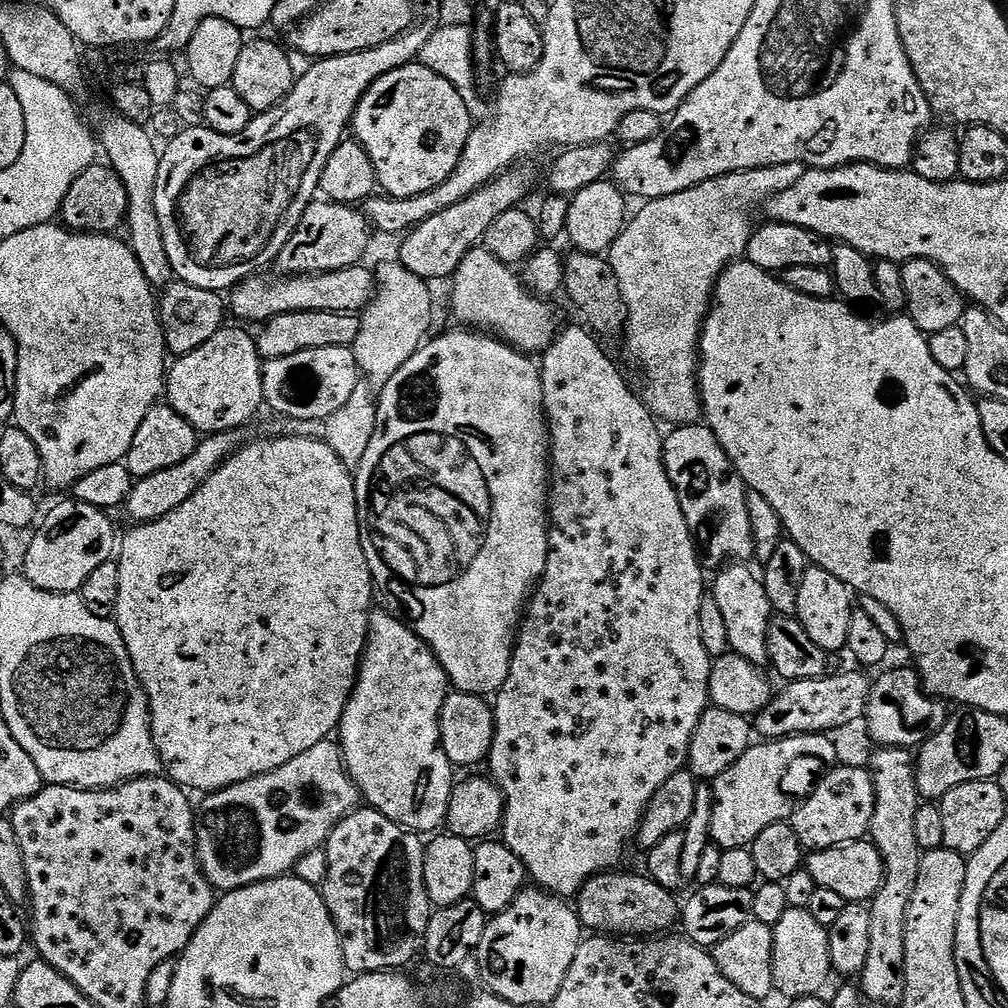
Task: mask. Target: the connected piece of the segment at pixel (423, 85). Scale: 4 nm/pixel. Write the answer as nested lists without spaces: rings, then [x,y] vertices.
[[[419,62],[382,74],[366,90],[352,115],[350,132],[370,154],[376,183],[387,195],[410,198],[426,194],[454,174],[474,127],[464,100],[465,93]]]

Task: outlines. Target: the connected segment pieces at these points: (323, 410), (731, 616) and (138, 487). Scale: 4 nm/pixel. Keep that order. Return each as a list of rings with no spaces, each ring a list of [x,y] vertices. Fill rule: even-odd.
[[[326,346],[322,350],[298,350],[298,354],[286,354],[286,358],[265,360],[262,367],[265,405],[292,420],[325,422],[349,401],[354,388],[362,383],[351,348]]]
[[[732,562],[721,567],[716,581],[711,581],[710,594],[714,602],[718,602],[722,618],[726,621],[726,638],[728,647],[737,656],[746,658],[752,664],[761,666],[768,664],[766,650],[766,626],[772,621],[773,610],[770,598],[766,598],[766,586],[759,575],[756,576],[744,562]]]
[[[235,431],[205,435],[197,443],[194,454],[186,458],[186,462],[178,462],[178,466],[170,466],[170,470],[158,470],[158,474],[139,477],[133,483],[132,492],[126,501],[126,509],[128,508],[129,514],[133,516],[133,521],[157,520],[170,514],[170,510],[182,506],[182,502],[193,496],[206,482],[206,478],[210,478],[212,471],[220,467],[236,451],[238,447],[236,436]]]

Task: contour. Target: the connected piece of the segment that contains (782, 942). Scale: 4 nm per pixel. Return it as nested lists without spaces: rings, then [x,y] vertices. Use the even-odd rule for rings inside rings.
[[[788,908],[782,918],[772,925],[774,938],[774,989],[781,992],[788,1002],[801,1000],[807,996],[820,996],[823,988],[828,984],[828,976],[833,975],[830,962],[830,938],[827,928],[823,928],[818,921],[809,914],[807,908]]]

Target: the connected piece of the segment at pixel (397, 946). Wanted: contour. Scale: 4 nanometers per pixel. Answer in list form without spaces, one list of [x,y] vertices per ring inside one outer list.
[[[367,806],[357,807],[334,826],[328,836],[328,869],[322,895],[340,935],[344,966],[349,973],[390,972],[403,969],[424,947],[424,935],[434,905],[428,901],[424,881],[426,844],[417,833],[395,824],[381,812]]]

